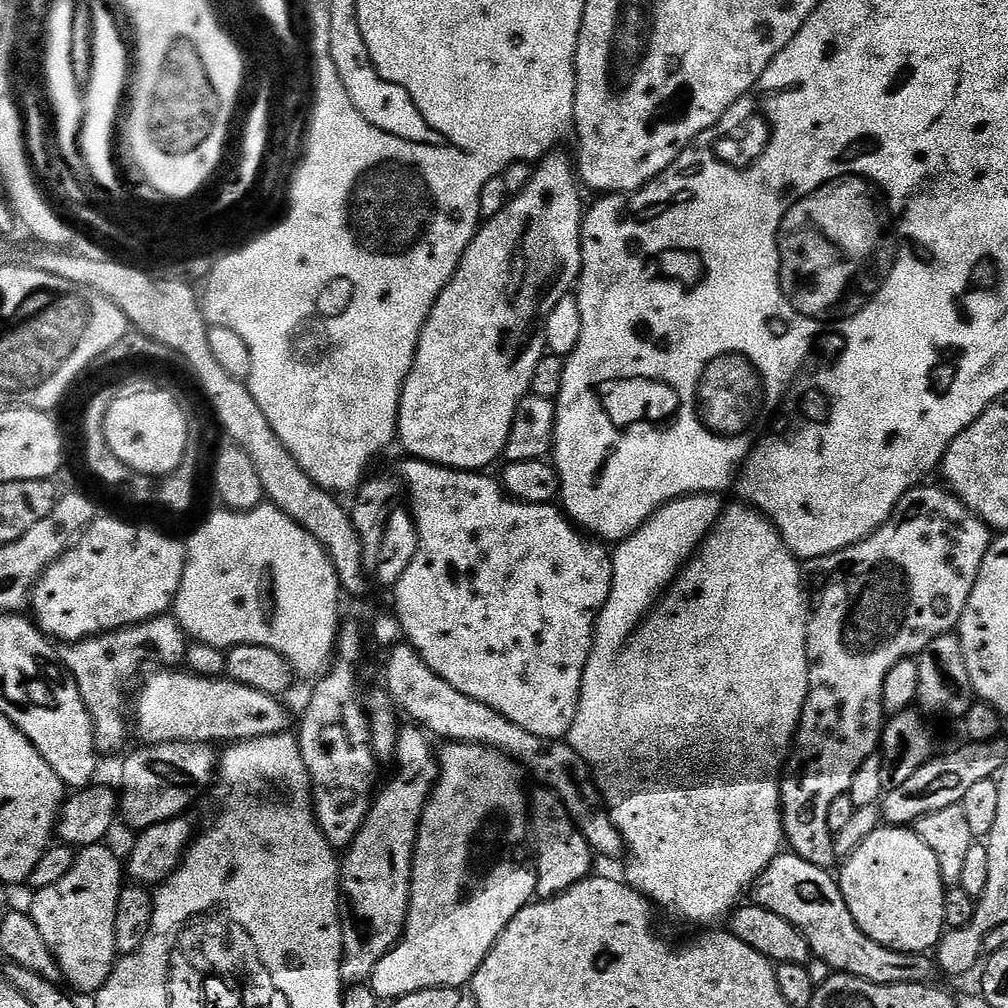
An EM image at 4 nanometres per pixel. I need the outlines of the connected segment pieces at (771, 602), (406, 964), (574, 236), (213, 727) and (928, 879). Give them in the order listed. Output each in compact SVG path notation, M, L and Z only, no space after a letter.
M701 494L701 495L699 495L699 496L683 496L683 497L682 497L682 498L678 498L678 499L677 499L677 500L672 500L672 501L671 501L671 502L670 502L670 503L669 503L669 504L664 504L664 505L663 505L663 506L662 506L662 507L661 507L661 508L660 508L660 509L659 509L659 510L658 510L658 511L656 511L656 513L655 513L655 514L654 514L654 515L653 515L653 516L652 516L652 517L651 517L651 518L649 518L649 519L648 519L648 520L647 520L647 522L646 522L646 523L645 523L645 524L644 524L644 525L642 525L642 526L641 526L641 528L639 528L639 529L638 529L638 531L636 531L636 532L635 532L635 533L634 533L634 534L633 534L633 536L627 536L627 538L625 538L625 540L621 540L621 541L619 541L619 543L617 543L617 544L616 544L616 545L615 545L615 548L614 548L614 551L613 551L613 552L612 552L612 589L611 589L611 590L610 590L610 594L609 594L609 595L608 595L608 597L607 597L607 598L606 598L606 602L605 602L605 603L604 603L604 609L602 609L602 611L601 611L601 612L600 612L600 616L599 616L599 618L597 618L597 619L596 619L596 635L595 635L595 636L593 636L593 638L592 638L592 652L591 652L591 653L590 653L590 655L588 655L588 661L587 661L587 662L586 662L586 666L585 666L585 667L584 667L584 673L583 673L583 674L582 674L582 690L581 690L581 691L580 691L580 701L579 701L579 702L578 702L578 714L577 714L577 715L576 715L576 717L575 717L575 718L574 718L574 726L573 726L573 727L572 727L572 729L571 729L571 730L570 730L570 731L569 731L569 732L568 732L568 734L567 734L567 737L566 737L566 739L567 739L567 741L568 741L568 743L569 743L569 744L571 744L571 745L572 745L572 749L573 749L573 750L575 750L575 751L576 751L576 753L577 753L577 754L579 754L579 755L580 755L580 756L581 756L581 757L582 757L582 758L583 758L583 759L584 759L584 761L586 761L586 762L587 762L587 763L588 763L588 769L590 769L590 770L591 770L591 771L592 771L592 779L593 779L593 780L595 780L595 781L596 781L596 789L598 789L598 790L599 790L599 791L600 791L600 796L601 796L601 797L602 797L602 799L603 799L603 800L604 800L604 806L605 806L605 808L607 808L607 809L608 809L608 813L609 813L609 814L610 814L610 818L611 818L611 819L612 819L612 821L613 821L613 822L614 822L614 826L615 826L615 827L616 827L616 828L617 828L617 830L619 830L619 831L620 831L620 836L621 836L621 838L623 838L623 840L624 840L624 847L625 847L625 849L626 849L626 861L627 861L627 860L628 860L628 876L627 876L627 875L626 875L626 880L627 880L627 883L629 883L629 884L631 884L631 885L632 885L632 887L633 887L633 888L637 888L637 889L638 889L638 891L639 891L639 892L641 892L641 894L643 894L643 896L645 896L645 898L646 898L646 899L647 899L647 900L650 900L650 901L652 901L652 903L653 903L653 905L655 905L655 907L656 907L656 908L657 908L657 909L660 909L660 908L665 908L665 910L666 910L666 911L668 911L668 912L673 912L673 914L674 914L674 915L676 915L676 916L677 916L677 918L678 918L678 919L680 919L680 920L685 920L685 922L686 922L686 923L688 923L688 924L712 924L712 925L708 925L708 926L716 926L716 925L719 925L719 924L716 924L716 923L718 923L718 922L719 922L719 920L720 920L720 919L722 919L722 918L723 918L723 916L724 916L724 919L725 919L725 918L728 918L728 917L731 917L731 915L732 915L732 913L733 913L733 912L735 912L735 911L736 911L736 909L737 909L737 907L738 907L738 905L739 905L739 904L740 904L740 903L741 903L741 901L743 901L743 900L744 900L744 899L745 899L745 897L744 897L744 898L743 898L743 896L744 896L744 891L746 891L746 890L747 890L747 888L748 888L748 891L749 891L749 888L750 888L750 887L751 887L751 886L752 886L752 885L755 885L755 883L756 883L756 881L757 881L757 880L759 880L759 878L760 878L760 875L761 875L761 874L763 874L763 873L764 873L764 871L766 871L766 870L767 870L767 868L768 868L768 864L769 864L769 862L770 862L770 861L771 861L771 860L773 860L773 859L774 859L774 857L775 857L775 856L779 856L779 855L781 855L781 852L782 852L782 849L783 849L783 848L784 848L784 847L785 847L785 844L786 844L786 841L785 841L785 839L784 839L784 814L783 814L783 811L782 811L782 773L783 773L783 772L784 772L784 771L785 771L785 768L786 768L786 765L787 765L787 763L788 763L788 761L789 761L789 759L790 759L790 753L791 753L791 752L792 752L792 751L793 751L793 748L794 748L794 741L795 741L795 739L796 739L796 731L797 731L797 730L798 730L798 726L799 726L799 725L800 725L800 719L801 719L801 718L802 718L802 710L803 710L803 709L804 709L804 707L805 707L805 706L806 706L806 698L807 698L807 697L808 697L808 616L807 616L807 615L806 615L806 608L805 608L805 612L804 612L804 588L803 588L803 586L802 586L802 585L800 585L800 568L801 568L801 572L802 572L802 564L801 564L801 561L800 561L800 560L799 560L799 559L797 559L797 557L795 557L795 556L793 556L793 554L792 554L792 551L790 551L790 549L789 549L789 548L787 548L787 547L786 547L786 546L785 546L785 545L784 545L784 539L782 539L782 537L781 537L781 536L780 536L780 532L779 532L779 530L777 530L777 528L776 528L776 526L775 526L775 524L773 524L773 523L772 523L772 521L771 521L771 520L769 520L769 519L768 519L768 517L766 517L766 516L764 516L764 515L762 515L762 513L760 513L760 512L758 512L758 511L756 511L756 509L755 509L755 508L753 508L753 507L751 507L751 506L749 506L749 505L747 505L747 504L745 504L745 503L743 503L743 502L731 502L731 503L732 503L732 504L727 504L727 502L726 502L726 501L724 501L724 500L727 500L727 499L725 499L725 497L724 497L724 496L723 496L723 495L720 495L720 494Z
M448 742L443 747L438 752L440 775L436 789L420 819L404 935L386 958L378 962L370 981L372 993L381 1002L401 1000L427 988L460 990L463 984L471 985L502 930L536 896L536 870L529 844L530 800L526 792L524 796L524 784L520 781L521 765L500 749L485 744Z
M553 150L533 167L532 177L525 188L515 193L509 199L508 205L497 216L484 220L479 225L475 238L470 242L470 246L460 260L458 270L434 302L428 320L422 326L416 347L416 360L404 383L396 430L398 444L408 451L409 457L425 460L428 464L441 464L443 468L458 468L462 472L487 469L487 464L494 463L496 459L499 461L503 457L510 426L514 422L514 410L518 410L520 399L529 395L534 378L534 366L538 366L538 362L546 355L542 321L550 314L550 310L554 310L554 306L558 306L558 298L569 295L577 287L580 279L580 263L582 262L580 228L584 225L586 211L585 205L580 205L580 192L582 193L582 188L578 183L578 172L573 161L571 164L560 153L560 150Z
M156 670L160 672L152 672L139 685L138 691L134 696L134 732L141 736L144 744L161 744L162 742L174 742L175 740L189 740L190 742L198 742L199 744L215 745L216 740L224 740L223 742L243 742L245 740L257 740L263 736L275 736L284 734L289 731L288 728L288 712L280 705L281 701L270 694L262 694L262 690L254 690L250 686L242 686L238 682L227 678L217 678L215 676L198 676L195 672L187 670Z
M881 826L854 850L852 856L843 861L844 869L838 872L838 883L846 906L856 925L874 942L893 952L927 953L939 945L945 931L944 893L946 885L940 877L938 858L918 838L918 834L908 826Z

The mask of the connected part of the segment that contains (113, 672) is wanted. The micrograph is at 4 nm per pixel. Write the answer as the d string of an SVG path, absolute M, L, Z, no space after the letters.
M165 614L133 624L131 628L117 628L115 632L80 640L77 644L65 643L59 649L60 661L71 672L93 718L96 746L101 753L118 751L128 732L130 736L130 696L127 692L131 693L137 683L136 671L147 660L157 660L160 666L183 665L188 646L186 633L175 615Z

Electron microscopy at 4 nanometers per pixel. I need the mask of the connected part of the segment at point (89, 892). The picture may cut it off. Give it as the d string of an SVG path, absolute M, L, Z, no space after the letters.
M101 842L79 849L70 874L66 874L62 882L54 882L54 886L39 889L30 907L34 926L38 926L42 938L46 938L46 946L50 946L63 979L69 980L78 991L89 994L99 992L118 959L114 942L114 910L118 910L126 872L121 857L119 860L106 845Z

